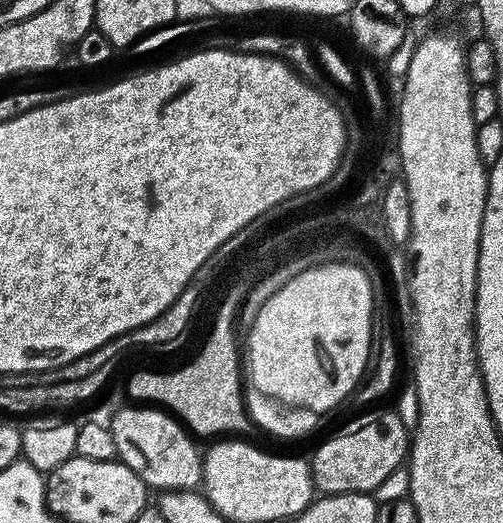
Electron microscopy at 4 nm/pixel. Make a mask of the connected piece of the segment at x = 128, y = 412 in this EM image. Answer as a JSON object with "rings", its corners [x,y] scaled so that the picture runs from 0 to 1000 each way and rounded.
{"rings":[[[243,774],[231,786],[215,815],[223,843],[231,843],[233,876],[282,914],[292,933],[326,941],[402,931],[404,864],[394,864],[388,834],[340,788],[300,774]]]}

